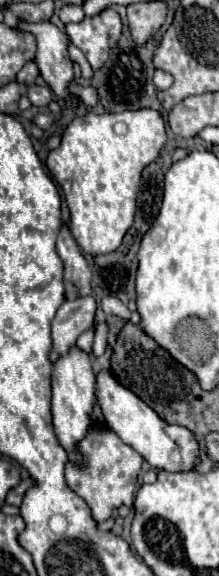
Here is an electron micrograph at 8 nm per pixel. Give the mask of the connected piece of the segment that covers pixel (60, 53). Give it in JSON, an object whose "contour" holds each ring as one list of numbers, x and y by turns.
{"contour":[[50,21,40,23,18,23,20,31,28,31,36,39,36,65,42,79,58,97,68,97,68,83,74,79,72,59,68,57,68,37]]}

